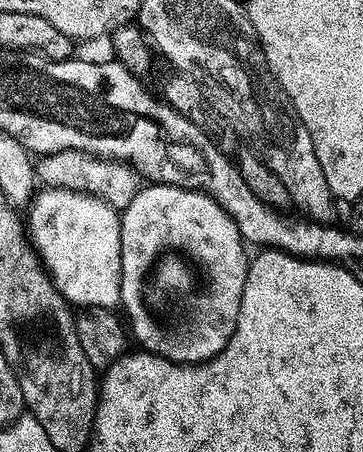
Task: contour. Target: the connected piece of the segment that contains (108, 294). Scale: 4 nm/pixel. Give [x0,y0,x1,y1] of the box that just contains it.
[26,187,122,307]

